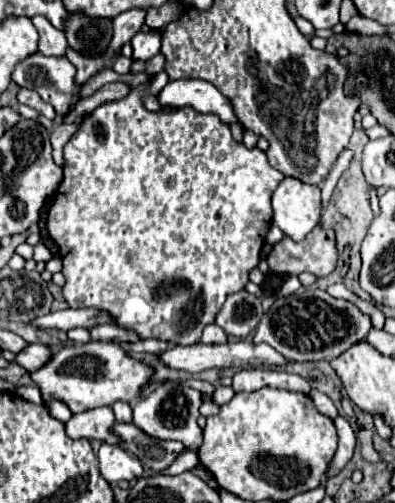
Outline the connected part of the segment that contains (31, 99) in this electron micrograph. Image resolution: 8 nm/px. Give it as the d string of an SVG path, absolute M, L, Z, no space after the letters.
M19 89L19 95L17 95L17 99L19 99L19 103L23 103L23 105L29 105L31 109L35 109L35 111L39 111L41 115L45 115L47 119L51 119L51 121L55 121L55 111L53 111L53 107L49 107L49 103L45 103L35 91L29 91L29 89Z

